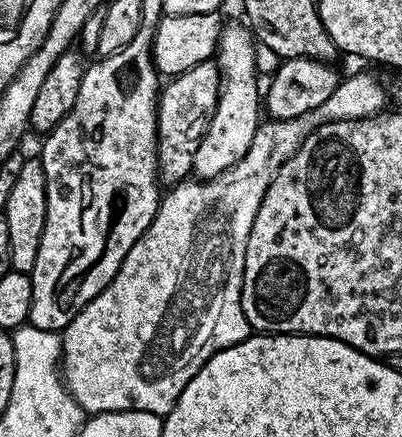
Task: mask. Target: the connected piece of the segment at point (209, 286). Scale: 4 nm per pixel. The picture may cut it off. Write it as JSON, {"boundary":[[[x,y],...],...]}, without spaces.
{"boundary":[[[357,72],[354,76],[347,77],[346,80],[344,77],[338,83],[335,94],[331,94],[331,98],[327,98],[327,102],[323,102],[323,106],[319,106],[313,112],[308,112],[299,118],[291,118],[290,120],[269,118],[258,123],[255,138],[251,142],[247,154],[243,154],[243,158],[239,158],[239,162],[235,162],[235,166],[231,166],[225,172],[220,172],[211,180],[186,178],[180,184],[172,185],[162,195],[161,205],[157,208],[151,226],[147,226],[147,230],[141,235],[139,242],[135,242],[135,246],[131,246],[127,258],[123,258],[123,266],[115,274],[115,278],[84,310],[75,314],[72,322],[63,329],[63,335],[61,336],[61,378],[65,381],[65,389],[75,398],[75,402],[79,402],[79,406],[86,414],[150,412],[163,418],[173,409],[179,394],[183,394],[187,382],[191,382],[191,378],[195,378],[195,374],[199,374],[199,370],[212,356],[217,352],[222,352],[224,348],[230,348],[239,342],[243,342],[251,335],[251,329],[241,305],[241,279],[243,278],[243,266],[247,258],[247,238],[251,238],[251,226],[255,222],[255,214],[259,214],[259,206],[263,202],[263,194],[267,194],[267,186],[271,186],[275,174],[292,158],[295,150],[299,150],[299,146],[312,134],[314,128],[326,124],[329,120],[362,120],[368,116],[376,116],[386,107],[386,104],[386,85],[384,83],[380,84],[371,73]]]}

